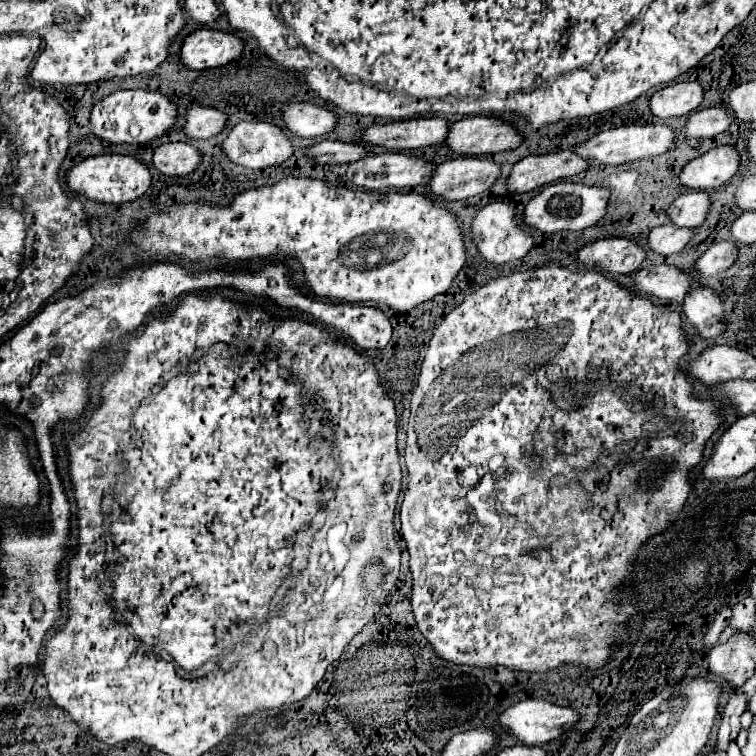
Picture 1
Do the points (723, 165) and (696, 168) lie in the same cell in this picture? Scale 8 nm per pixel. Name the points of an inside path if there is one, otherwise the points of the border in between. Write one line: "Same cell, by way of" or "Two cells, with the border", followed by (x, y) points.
Same cell, by way of (709, 171)

